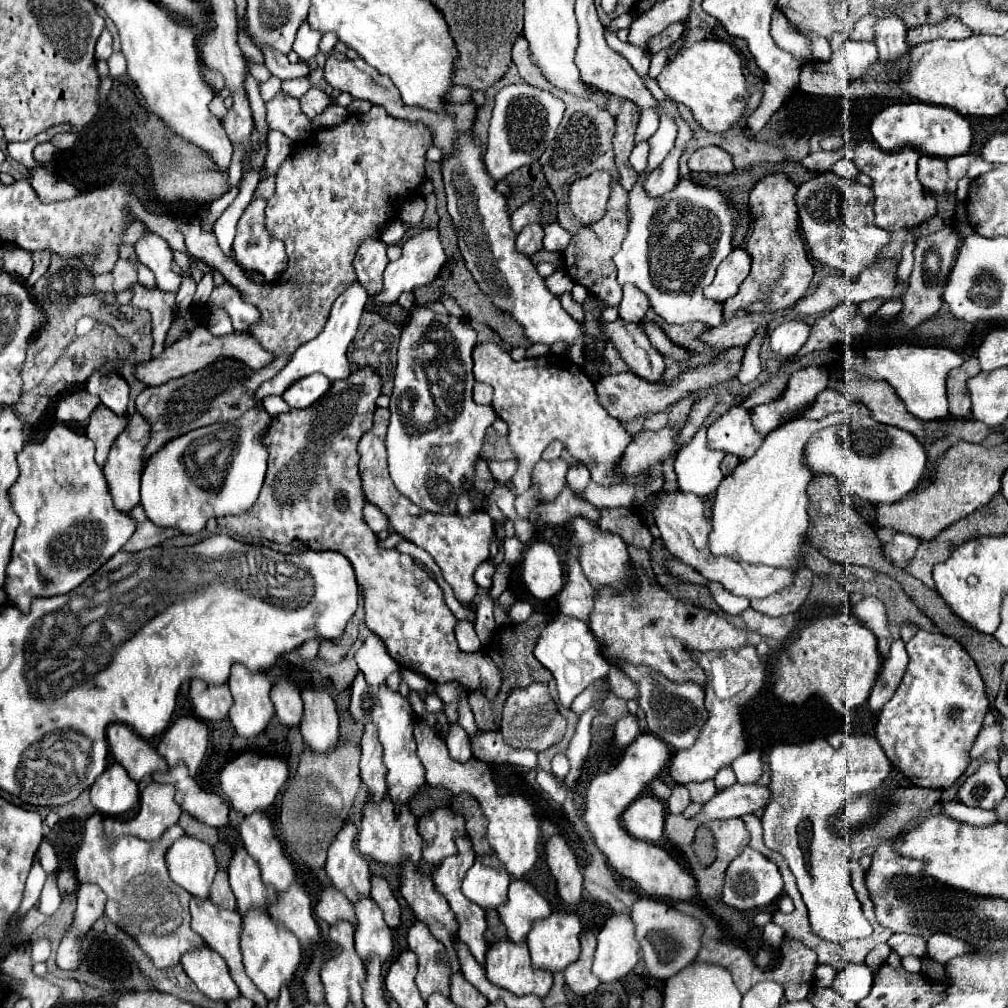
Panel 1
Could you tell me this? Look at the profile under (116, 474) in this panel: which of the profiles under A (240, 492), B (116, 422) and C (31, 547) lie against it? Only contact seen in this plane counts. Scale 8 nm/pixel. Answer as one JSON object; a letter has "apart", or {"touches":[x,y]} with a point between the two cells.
{"A":{"touches":[139,483]},"B":{"touches":[115,440]},"C":{"touches":[110,493]}}

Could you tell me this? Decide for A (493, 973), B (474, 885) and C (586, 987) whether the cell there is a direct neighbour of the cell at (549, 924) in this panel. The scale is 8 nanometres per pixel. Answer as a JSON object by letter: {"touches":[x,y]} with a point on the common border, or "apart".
{"A":{"touches":[531,962]},"B":"apart","C":{"touches":[579,954]}}

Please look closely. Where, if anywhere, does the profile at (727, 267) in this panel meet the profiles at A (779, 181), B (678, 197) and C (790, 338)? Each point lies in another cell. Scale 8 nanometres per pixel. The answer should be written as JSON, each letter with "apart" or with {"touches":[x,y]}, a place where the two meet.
{"A":{"touches":[746,275]},"B":{"touches":[712,281]},"C":"apart"}

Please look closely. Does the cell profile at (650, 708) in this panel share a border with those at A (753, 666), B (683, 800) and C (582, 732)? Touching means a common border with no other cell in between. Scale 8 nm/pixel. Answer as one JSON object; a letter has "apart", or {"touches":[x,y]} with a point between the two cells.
{"A":{"touches":[702,727]},"B":"apart","C":"apart"}

